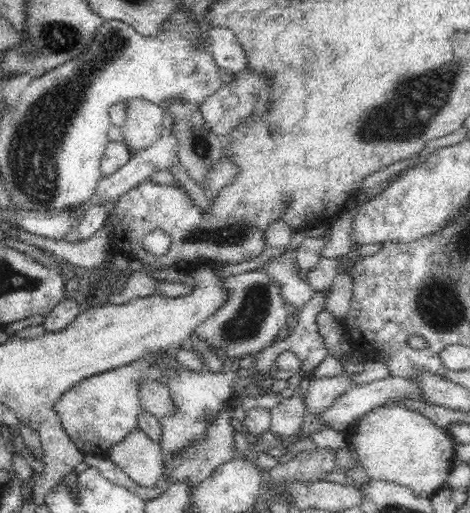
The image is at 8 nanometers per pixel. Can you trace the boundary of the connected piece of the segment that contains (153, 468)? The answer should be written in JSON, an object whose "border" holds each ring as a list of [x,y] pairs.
{"border":[[[140,428],[131,431],[120,443],[114,444],[109,451],[108,460],[120,467],[140,487],[163,487],[160,481],[164,479],[165,466],[161,447],[150,440]]]}

